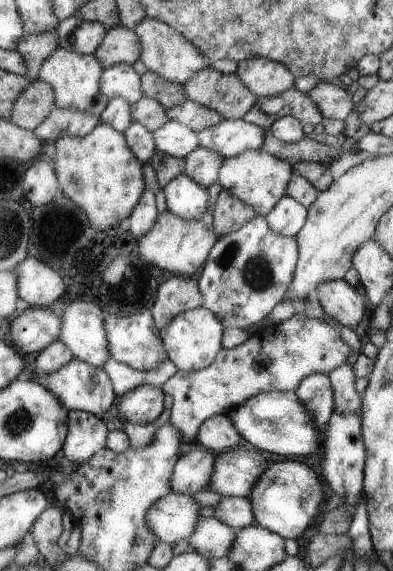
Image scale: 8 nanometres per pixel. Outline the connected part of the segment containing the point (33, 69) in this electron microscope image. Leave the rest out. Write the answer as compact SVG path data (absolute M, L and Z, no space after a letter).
M56 28L50 33L29 34L18 42L16 49L24 58L26 64L25 76L32 83L38 80L39 69L45 64L47 58L51 56L59 47Z

